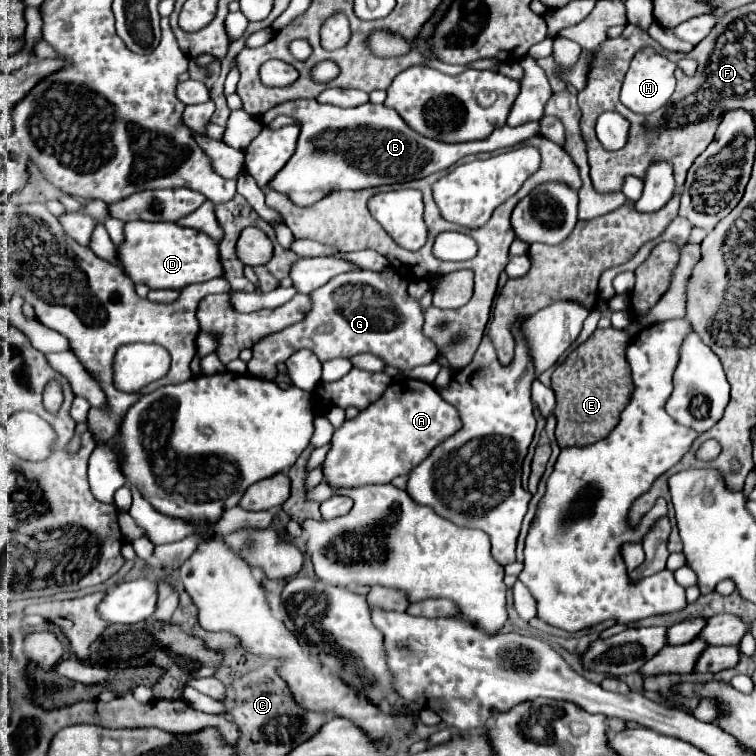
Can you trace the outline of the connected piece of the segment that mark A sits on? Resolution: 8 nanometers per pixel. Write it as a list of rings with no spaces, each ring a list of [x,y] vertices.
[[[409,378],[393,382],[377,402],[335,430],[331,440],[333,448],[323,462],[325,480],[333,486],[353,488],[387,484],[395,476],[407,476],[439,442],[443,442],[443,438],[455,434],[459,426],[459,412],[455,412],[431,384]]]

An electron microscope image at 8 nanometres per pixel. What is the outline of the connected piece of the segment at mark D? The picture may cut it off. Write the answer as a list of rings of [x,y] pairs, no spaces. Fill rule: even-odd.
[[[127,222],[125,242],[117,248],[125,274],[135,284],[147,284],[149,288],[181,290],[183,286],[207,282],[223,276],[219,262],[219,246],[205,232],[183,228],[171,222]]]

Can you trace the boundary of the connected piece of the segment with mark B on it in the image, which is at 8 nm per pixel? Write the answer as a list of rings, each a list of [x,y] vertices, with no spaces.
[[[291,100],[271,108],[261,116],[261,122],[269,125],[275,116],[293,116],[301,122],[301,134],[297,152],[285,164],[285,168],[271,180],[271,188],[289,196],[297,206],[311,206],[333,190],[361,190],[383,184],[419,180],[439,170],[447,170],[467,154],[493,152],[499,148],[515,146],[537,134],[539,122],[527,122],[511,128],[501,126],[491,136],[479,142],[437,142],[421,136],[407,126],[407,122],[391,108],[383,104],[363,104],[357,108],[337,108],[331,104],[319,104],[315,100]]]

